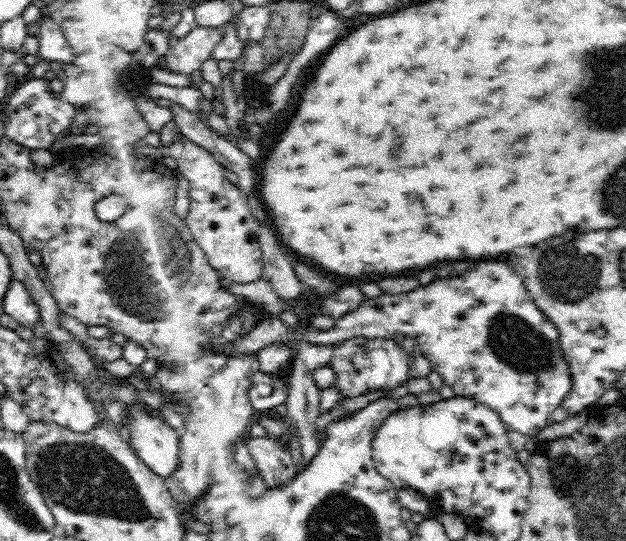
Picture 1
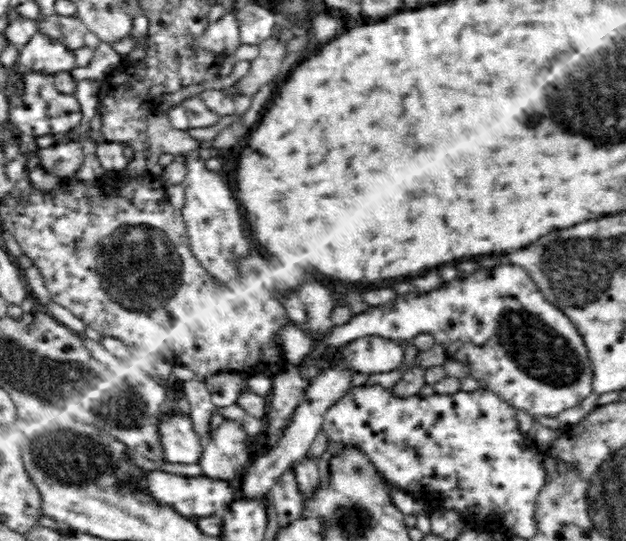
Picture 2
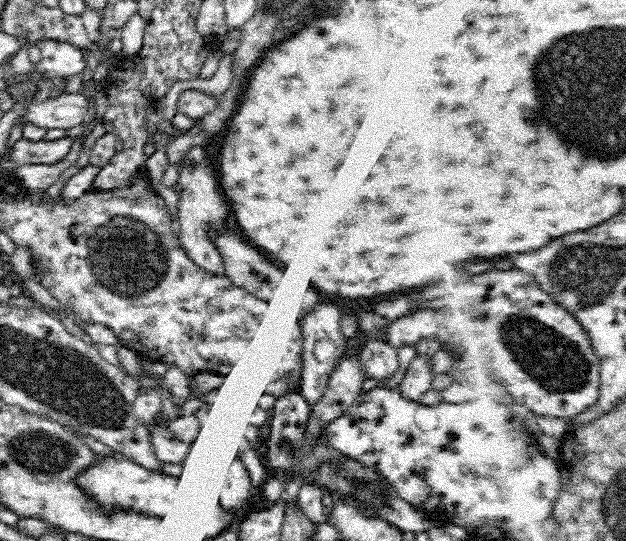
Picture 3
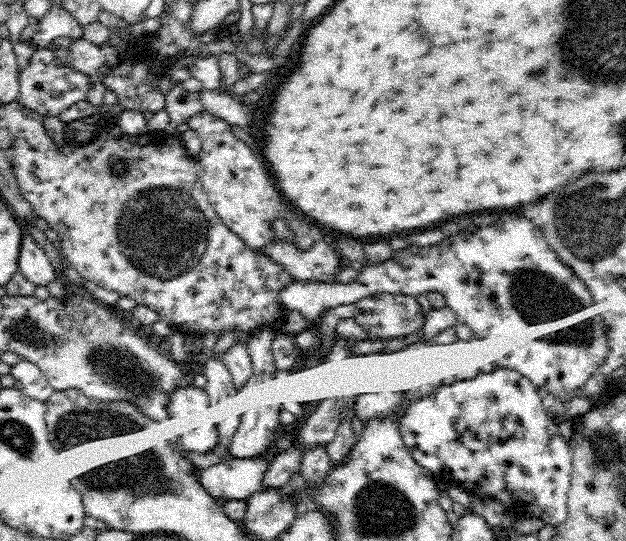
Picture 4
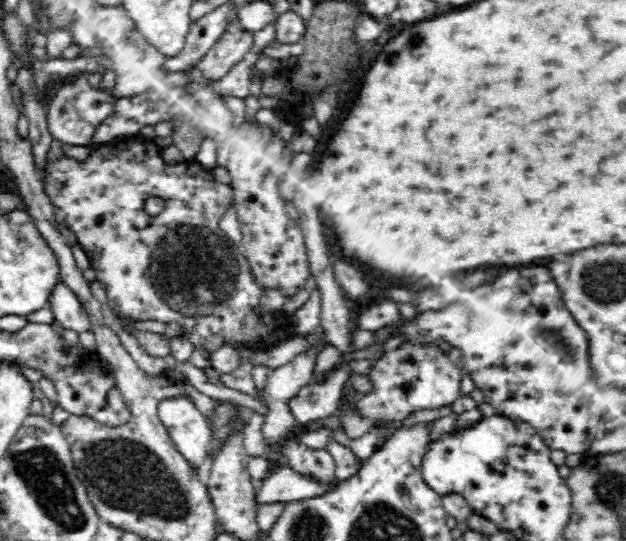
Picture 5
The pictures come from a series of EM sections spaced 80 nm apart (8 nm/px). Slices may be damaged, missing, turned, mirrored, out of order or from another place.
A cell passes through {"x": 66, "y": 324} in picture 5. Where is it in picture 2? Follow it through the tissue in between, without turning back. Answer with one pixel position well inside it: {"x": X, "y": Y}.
{"x": 7, "y": 282}

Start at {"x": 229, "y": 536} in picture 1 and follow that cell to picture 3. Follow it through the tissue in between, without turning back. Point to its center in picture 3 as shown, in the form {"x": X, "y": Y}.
{"x": 259, "y": 534}

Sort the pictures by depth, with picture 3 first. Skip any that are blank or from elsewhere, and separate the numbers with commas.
3, 2, 4, 1, 5

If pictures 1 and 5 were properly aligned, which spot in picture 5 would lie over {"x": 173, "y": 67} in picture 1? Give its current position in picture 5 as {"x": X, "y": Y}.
{"x": 212, "y": 66}

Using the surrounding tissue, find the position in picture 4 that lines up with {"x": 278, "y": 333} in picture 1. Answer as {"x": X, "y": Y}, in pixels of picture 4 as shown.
{"x": 299, "y": 294}

